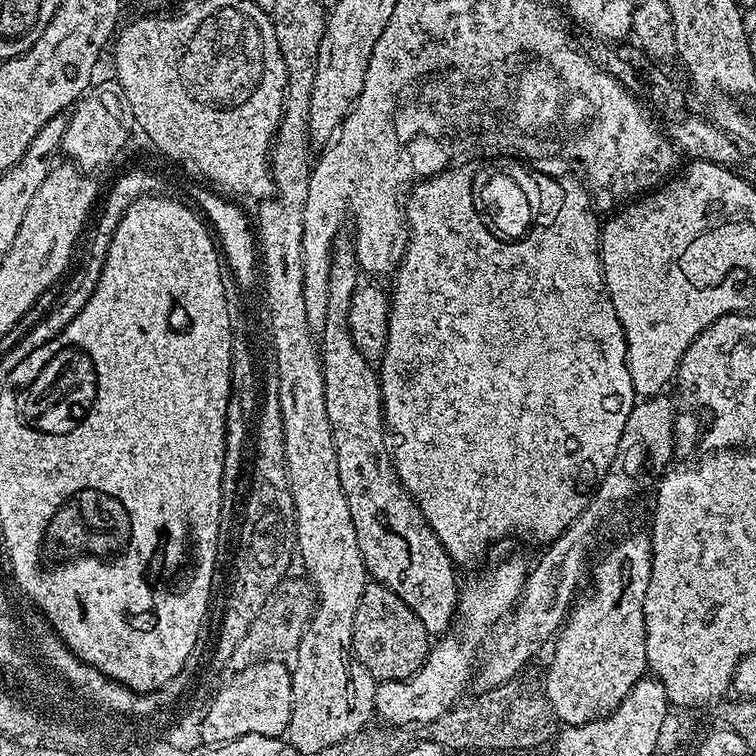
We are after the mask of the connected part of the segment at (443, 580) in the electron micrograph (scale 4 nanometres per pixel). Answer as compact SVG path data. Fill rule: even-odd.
M337 239L332 246L330 262L330 286L326 298L326 318L324 325L318 329L318 347L320 365L326 394L326 418L330 418L330 430L334 438L334 450L338 458L338 478L346 494L346 506L350 506L350 518L354 518L354 534L358 534L358 550L362 550L362 562L369 577L375 583L386 586L422 618L429 637L440 638L453 627L456 619L456 606L460 602L461 585L456 585L457 565L446 554L438 534L426 522L422 510L414 502L412 495L406 491L396 477L396 466L393 453L390 451L390 440L386 435L384 422L384 399L380 393L380 377L373 361L362 358L354 338L350 338L350 302L358 287L358 265L356 250L351 239Z

